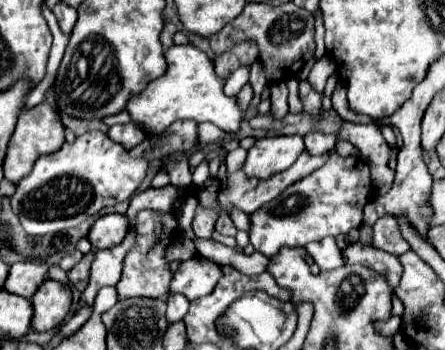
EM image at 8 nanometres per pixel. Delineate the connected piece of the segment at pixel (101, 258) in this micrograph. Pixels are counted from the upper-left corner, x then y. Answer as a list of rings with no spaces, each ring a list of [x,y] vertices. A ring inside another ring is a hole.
[[[128,233],[124,241],[108,251],[94,251],[94,261],[92,261],[92,277],[88,287],[82,291],[78,309],[80,307],[94,307],[96,293],[106,287],[106,285],[116,285],[122,273],[122,259],[128,253],[128,249],[134,243],[134,235]]]

